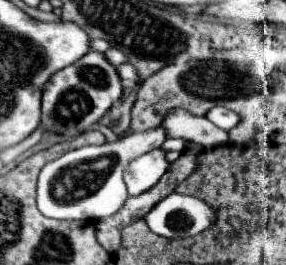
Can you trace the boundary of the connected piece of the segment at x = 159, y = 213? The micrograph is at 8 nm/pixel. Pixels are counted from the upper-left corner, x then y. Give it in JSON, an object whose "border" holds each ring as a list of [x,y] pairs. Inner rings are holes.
{"border":[[[170,194],[158,202],[146,216],[146,224],[152,232],[164,238],[188,238],[206,230],[214,220],[214,210],[192,196]]]}

